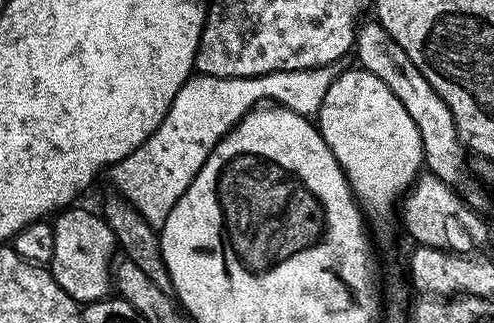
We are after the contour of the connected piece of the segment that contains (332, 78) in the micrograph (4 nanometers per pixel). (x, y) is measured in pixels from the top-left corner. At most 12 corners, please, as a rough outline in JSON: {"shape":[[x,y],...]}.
{"shape":[[348,58],[255,77],[194,73],[111,174],[160,229],[261,104],[320,116]]}

